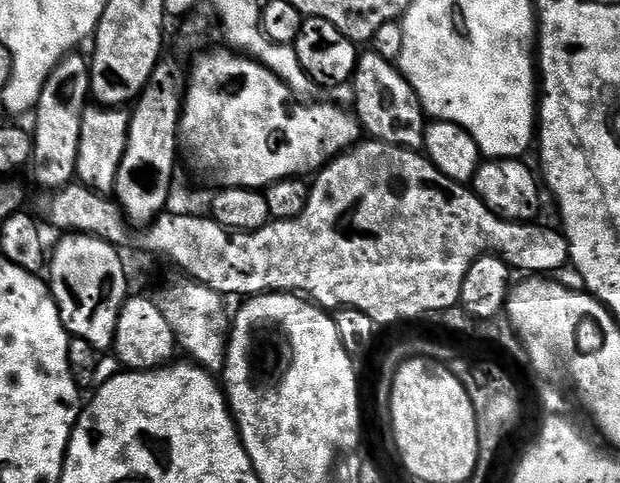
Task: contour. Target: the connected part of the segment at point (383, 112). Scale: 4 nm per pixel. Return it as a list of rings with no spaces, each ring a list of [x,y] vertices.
[[[372,50],[362,51],[357,58],[357,68],[353,71],[352,107],[364,131],[374,140],[382,140],[400,148],[421,150],[425,147],[427,117],[419,98],[400,67],[387,58],[379,58]]]

